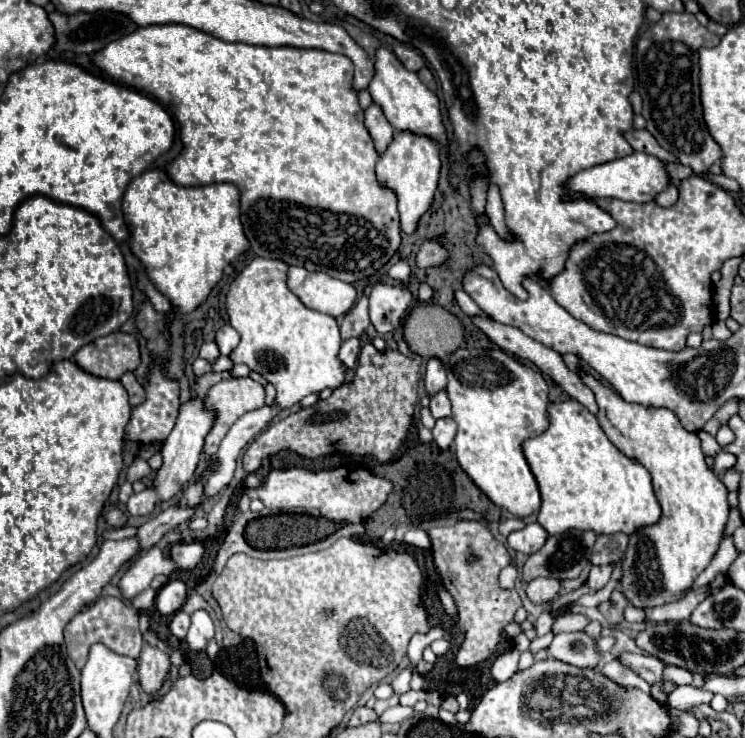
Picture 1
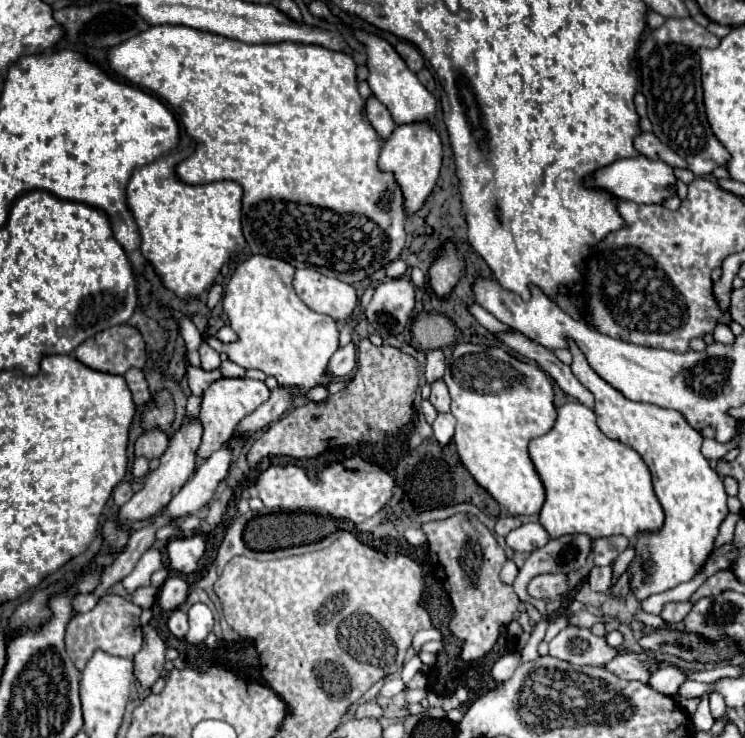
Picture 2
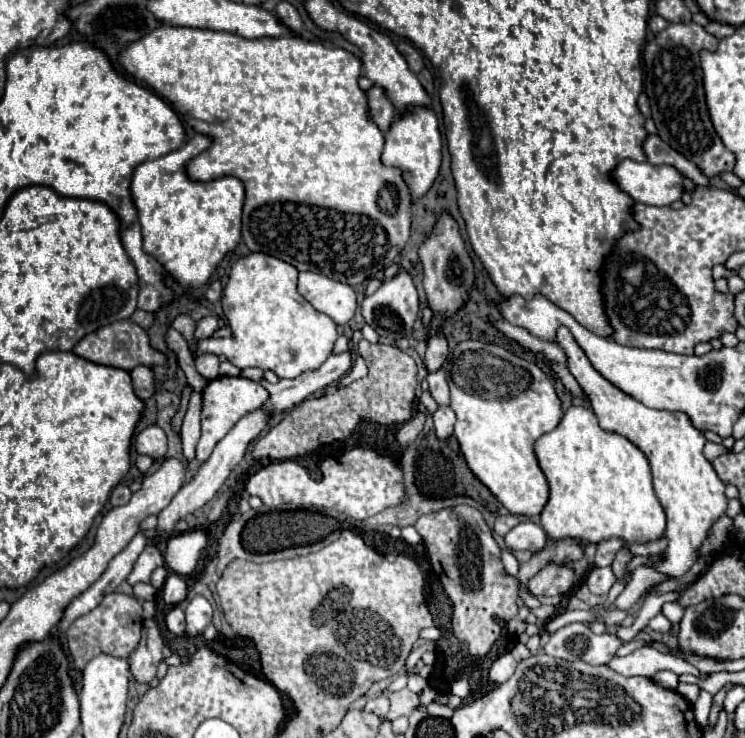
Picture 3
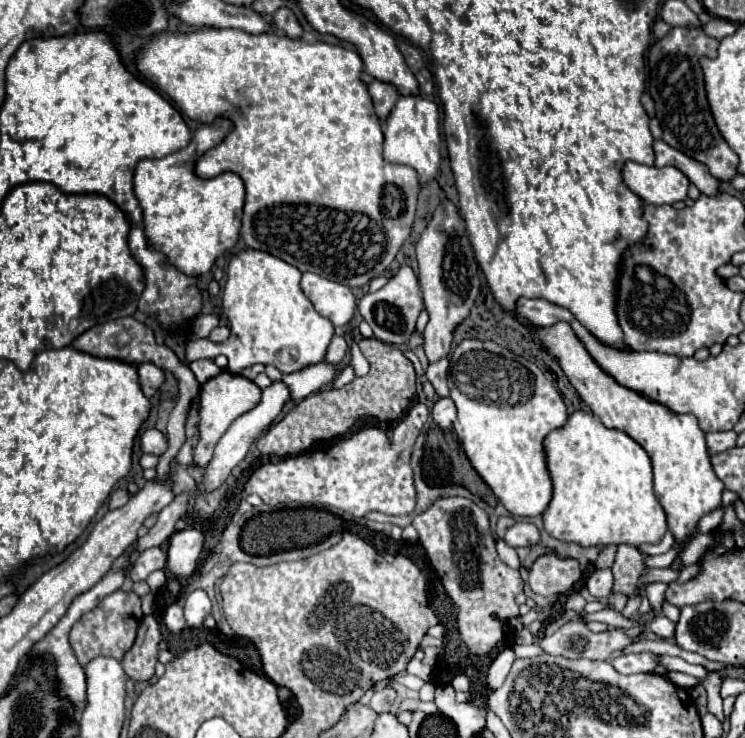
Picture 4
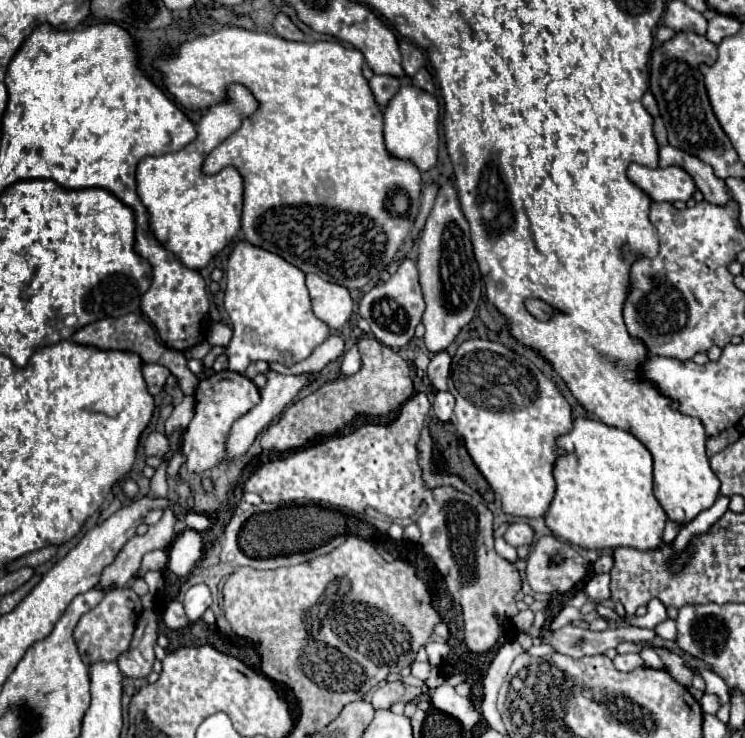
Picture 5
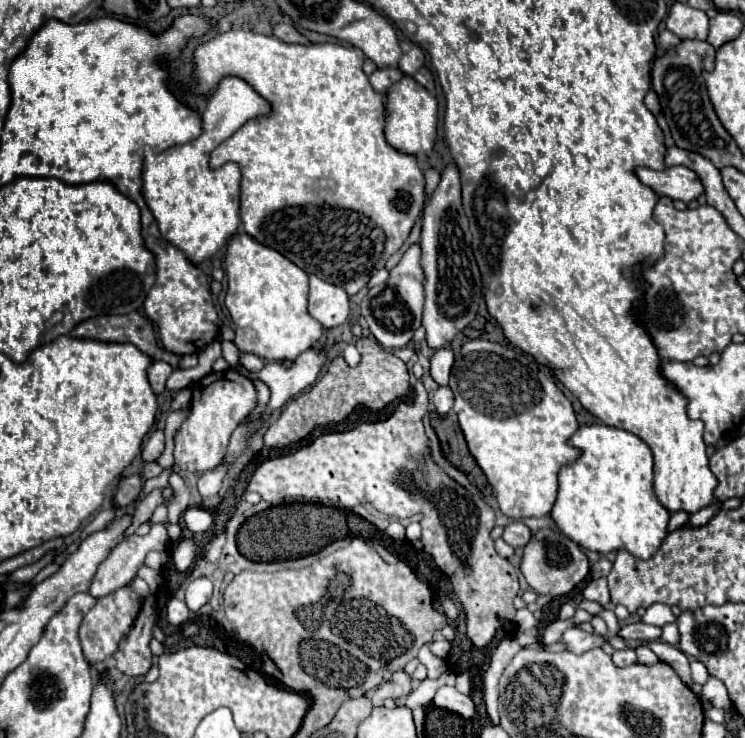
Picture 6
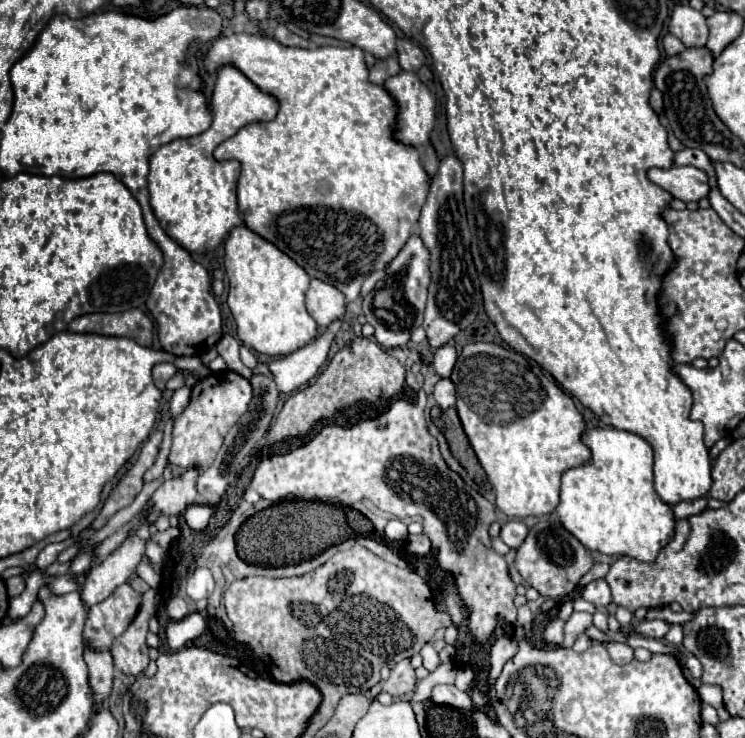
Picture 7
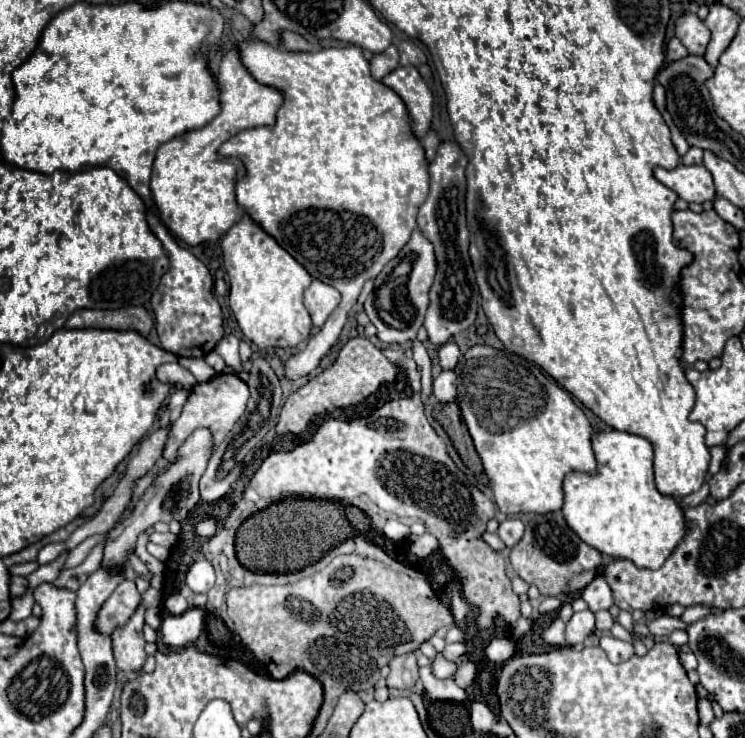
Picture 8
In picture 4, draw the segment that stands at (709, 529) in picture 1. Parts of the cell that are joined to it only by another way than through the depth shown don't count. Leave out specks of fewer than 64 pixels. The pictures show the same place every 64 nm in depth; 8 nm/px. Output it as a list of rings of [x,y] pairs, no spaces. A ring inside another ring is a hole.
[[[558,322],[548,330],[538,330],[538,334],[548,352],[558,358],[560,368],[576,388],[578,396],[602,420],[602,424],[606,428],[626,432],[650,456],[654,468],[654,492],[668,516],[668,530],[674,536],[674,550],[678,552],[670,568],[680,570],[680,554],[694,538],[700,518],[710,514],[712,510],[722,508],[724,492],[724,484],[712,470],[704,432],[700,430],[696,418],[692,418],[690,414],[674,414],[668,408],[656,402],[648,402],[640,394],[620,386],[592,360],[592,356],[586,352],[586,348],[566,322]]]

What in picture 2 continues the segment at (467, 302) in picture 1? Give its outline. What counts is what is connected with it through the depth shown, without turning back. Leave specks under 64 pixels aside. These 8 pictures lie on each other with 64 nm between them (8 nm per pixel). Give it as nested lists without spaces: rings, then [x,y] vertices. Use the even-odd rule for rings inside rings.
[[[472,302],[470,306],[468,306],[468,312],[486,328],[486,330],[490,330],[490,332],[496,332],[496,330],[512,330],[512,328],[508,328],[508,326],[504,326],[500,320],[496,320],[492,314],[488,314],[480,304],[476,304],[476,302]]]

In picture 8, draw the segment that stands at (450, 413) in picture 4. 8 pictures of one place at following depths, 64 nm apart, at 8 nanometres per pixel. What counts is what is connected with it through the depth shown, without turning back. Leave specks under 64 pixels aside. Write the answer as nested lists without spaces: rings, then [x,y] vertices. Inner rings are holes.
[[[452,370],[440,372],[440,376],[434,380],[434,396],[442,404],[456,400],[456,374]]]

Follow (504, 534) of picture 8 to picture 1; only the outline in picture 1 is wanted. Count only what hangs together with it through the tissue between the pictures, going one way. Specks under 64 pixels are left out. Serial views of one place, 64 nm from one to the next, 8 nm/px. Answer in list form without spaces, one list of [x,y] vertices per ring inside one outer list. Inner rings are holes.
[[[532,522],[526,528],[512,532],[508,536],[508,544],[516,552],[522,552],[522,554],[528,556],[528,554],[534,554],[536,550],[540,550],[544,546],[546,538],[548,538],[548,532],[538,522]]]

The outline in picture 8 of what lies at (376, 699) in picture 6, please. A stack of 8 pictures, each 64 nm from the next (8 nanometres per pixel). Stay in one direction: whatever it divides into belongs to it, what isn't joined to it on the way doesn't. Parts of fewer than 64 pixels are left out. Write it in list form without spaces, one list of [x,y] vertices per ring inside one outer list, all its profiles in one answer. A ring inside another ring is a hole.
[[[406,654],[400,658],[394,658],[390,662],[390,674],[386,678],[388,688],[398,688],[398,690],[410,690],[418,682],[418,664],[416,664],[416,654]]]

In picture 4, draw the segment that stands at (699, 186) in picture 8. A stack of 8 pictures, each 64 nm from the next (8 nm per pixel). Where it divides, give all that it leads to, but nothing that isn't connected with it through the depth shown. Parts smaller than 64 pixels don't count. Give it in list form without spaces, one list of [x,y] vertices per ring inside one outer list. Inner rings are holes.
[[[626,162],[622,168],[624,184],[646,204],[674,204],[686,198],[688,178],[674,166],[646,166]]]

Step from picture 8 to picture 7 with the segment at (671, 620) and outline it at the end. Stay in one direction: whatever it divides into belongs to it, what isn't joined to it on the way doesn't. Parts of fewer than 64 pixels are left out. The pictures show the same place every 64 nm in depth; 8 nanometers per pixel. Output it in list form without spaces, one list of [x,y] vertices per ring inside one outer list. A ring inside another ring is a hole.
[[[642,620],[642,622],[634,624],[634,632],[636,634],[648,636],[648,638],[658,638],[658,640],[666,636],[668,628],[670,628],[670,624],[662,622],[662,620]]]

